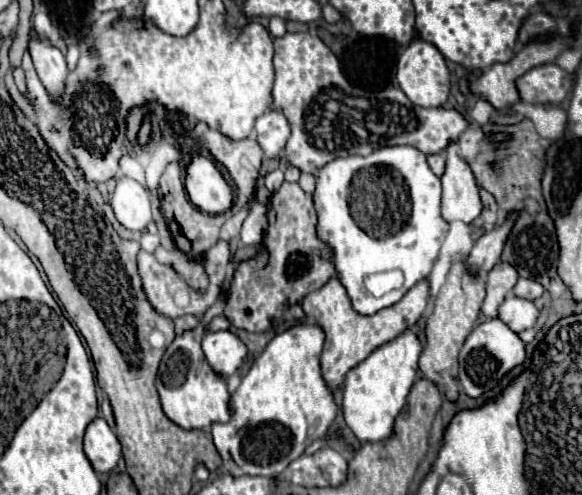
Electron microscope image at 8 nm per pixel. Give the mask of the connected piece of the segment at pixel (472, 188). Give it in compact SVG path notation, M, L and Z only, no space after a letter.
M451 142L445 148L445 172L441 176L443 182L443 204L441 214L447 222L463 220L471 224L481 214L481 200L475 176L469 164L463 160L459 152L459 144Z

